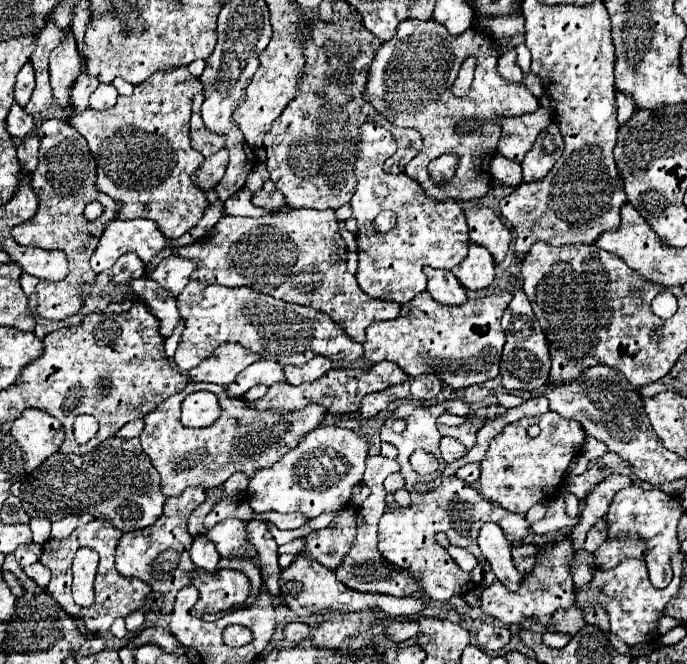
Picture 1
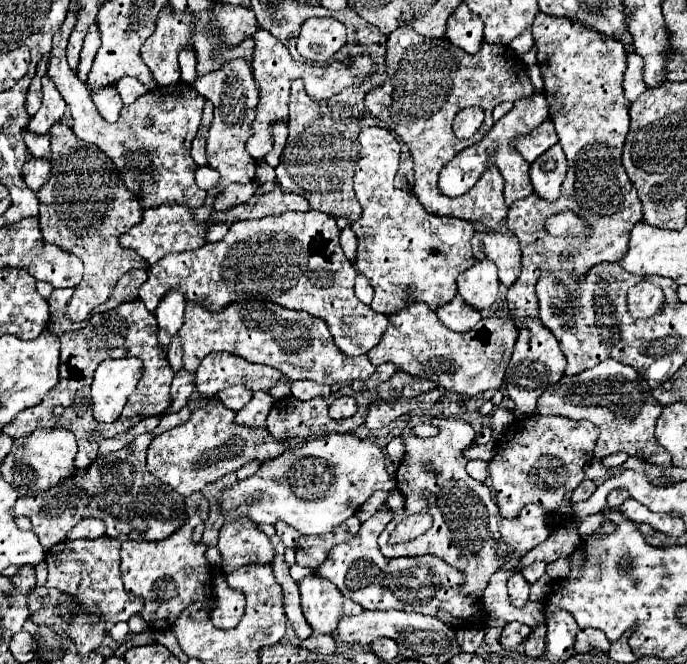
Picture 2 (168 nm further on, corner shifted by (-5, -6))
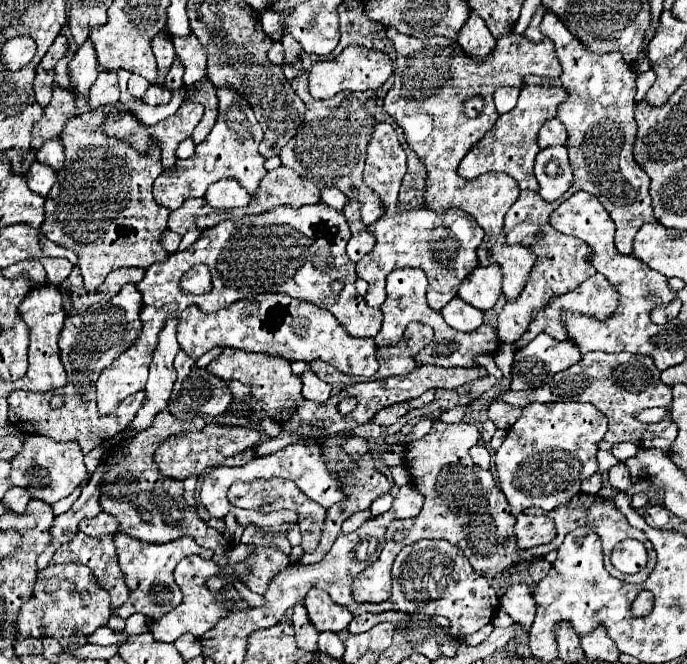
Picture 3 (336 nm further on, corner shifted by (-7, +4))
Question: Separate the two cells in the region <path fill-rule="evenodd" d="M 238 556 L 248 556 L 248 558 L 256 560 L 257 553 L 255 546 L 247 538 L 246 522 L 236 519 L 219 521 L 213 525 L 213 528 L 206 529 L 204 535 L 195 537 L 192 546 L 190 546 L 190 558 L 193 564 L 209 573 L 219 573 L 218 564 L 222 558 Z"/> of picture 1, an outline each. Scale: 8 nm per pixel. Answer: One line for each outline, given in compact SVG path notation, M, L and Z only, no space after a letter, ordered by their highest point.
M236 519L223 520L206 529L205 537L215 544L221 558L248 556L256 560L255 546L249 542L246 532L246 522Z
M205 534L194 538L190 546L190 558L198 568L209 573L219 573L218 564L222 558L215 544L205 537Z

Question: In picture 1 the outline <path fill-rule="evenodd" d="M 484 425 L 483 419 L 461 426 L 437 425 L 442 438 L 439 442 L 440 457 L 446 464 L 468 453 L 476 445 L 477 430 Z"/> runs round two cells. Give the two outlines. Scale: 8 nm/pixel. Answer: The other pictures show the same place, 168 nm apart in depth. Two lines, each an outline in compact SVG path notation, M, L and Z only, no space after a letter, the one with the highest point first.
M483 419L474 420L473 424L461 426L437 425L437 429L441 436L448 436L456 439L466 450L473 449L476 445L477 430L484 425Z
M442 436L439 442L440 457L446 464L452 463L468 453L466 447L452 437Z

